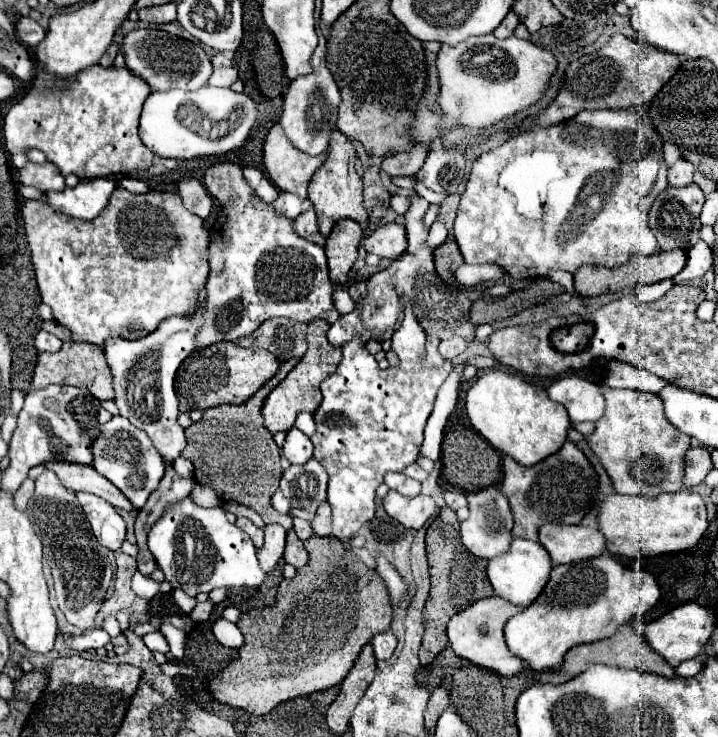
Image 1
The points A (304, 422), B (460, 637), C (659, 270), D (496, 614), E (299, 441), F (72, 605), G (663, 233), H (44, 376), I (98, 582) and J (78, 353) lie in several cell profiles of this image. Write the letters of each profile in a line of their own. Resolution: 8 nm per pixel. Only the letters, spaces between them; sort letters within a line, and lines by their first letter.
A
B D
C
E
F I
G
H J

